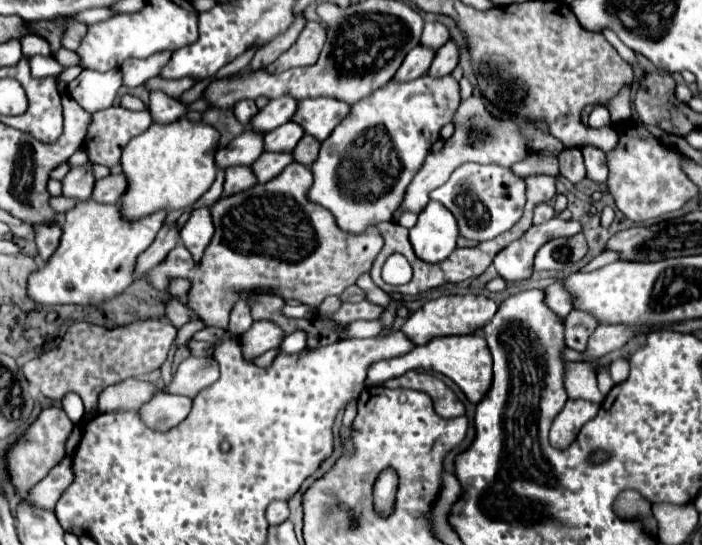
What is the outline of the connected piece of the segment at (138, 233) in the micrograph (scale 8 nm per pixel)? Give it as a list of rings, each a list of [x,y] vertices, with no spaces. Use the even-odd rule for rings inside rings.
[[[79,200],[73,210],[65,214],[63,222],[63,236],[57,252],[51,256],[51,260],[45,264],[45,268],[33,272],[29,276],[29,298],[41,302],[41,304],[99,304],[99,300],[109,300],[111,296],[117,296],[133,282],[133,270],[137,256],[151,246],[155,240],[159,228],[165,222],[167,212],[155,212],[141,220],[123,220],[121,210],[117,204],[101,204],[95,200]]]

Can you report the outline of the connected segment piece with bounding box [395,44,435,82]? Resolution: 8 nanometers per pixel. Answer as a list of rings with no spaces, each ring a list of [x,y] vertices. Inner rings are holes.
[[[415,46],[403,60],[401,68],[397,70],[395,74],[395,80],[401,80],[401,82],[407,82],[407,80],[413,80],[413,78],[419,78],[419,74],[425,74],[433,62],[433,56],[435,56],[435,50],[427,48],[427,46]]]

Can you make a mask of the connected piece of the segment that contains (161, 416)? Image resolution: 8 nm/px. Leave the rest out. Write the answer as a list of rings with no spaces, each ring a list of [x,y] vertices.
[[[157,394],[141,406],[143,422],[155,430],[171,430],[183,422],[191,412],[193,400],[175,394]]]

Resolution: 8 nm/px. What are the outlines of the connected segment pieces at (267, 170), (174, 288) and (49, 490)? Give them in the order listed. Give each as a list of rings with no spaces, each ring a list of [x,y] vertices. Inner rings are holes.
[[[263,152],[263,156],[251,168],[253,168],[257,180],[261,184],[265,184],[267,180],[279,176],[283,172],[283,168],[291,162],[293,162],[291,152]]]
[[[175,278],[169,283],[169,291],[173,296],[187,295],[191,288],[191,282],[187,279]]]
[[[67,456],[39,484],[35,484],[27,492],[27,502],[35,508],[41,508],[41,510],[53,510],[59,496],[63,494],[63,490],[67,488],[67,484],[71,480],[73,480],[73,476],[71,476],[71,458]]]

